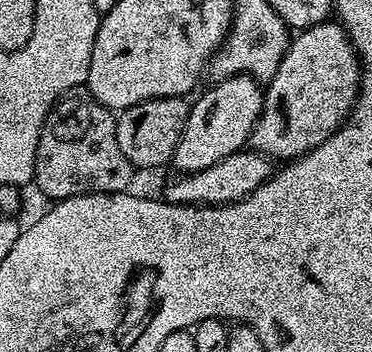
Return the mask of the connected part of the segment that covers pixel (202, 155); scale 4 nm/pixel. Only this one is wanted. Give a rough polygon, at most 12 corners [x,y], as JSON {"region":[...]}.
{"region":[[247,74],[192,101],[172,167],[192,174],[250,143],[263,88]]}

